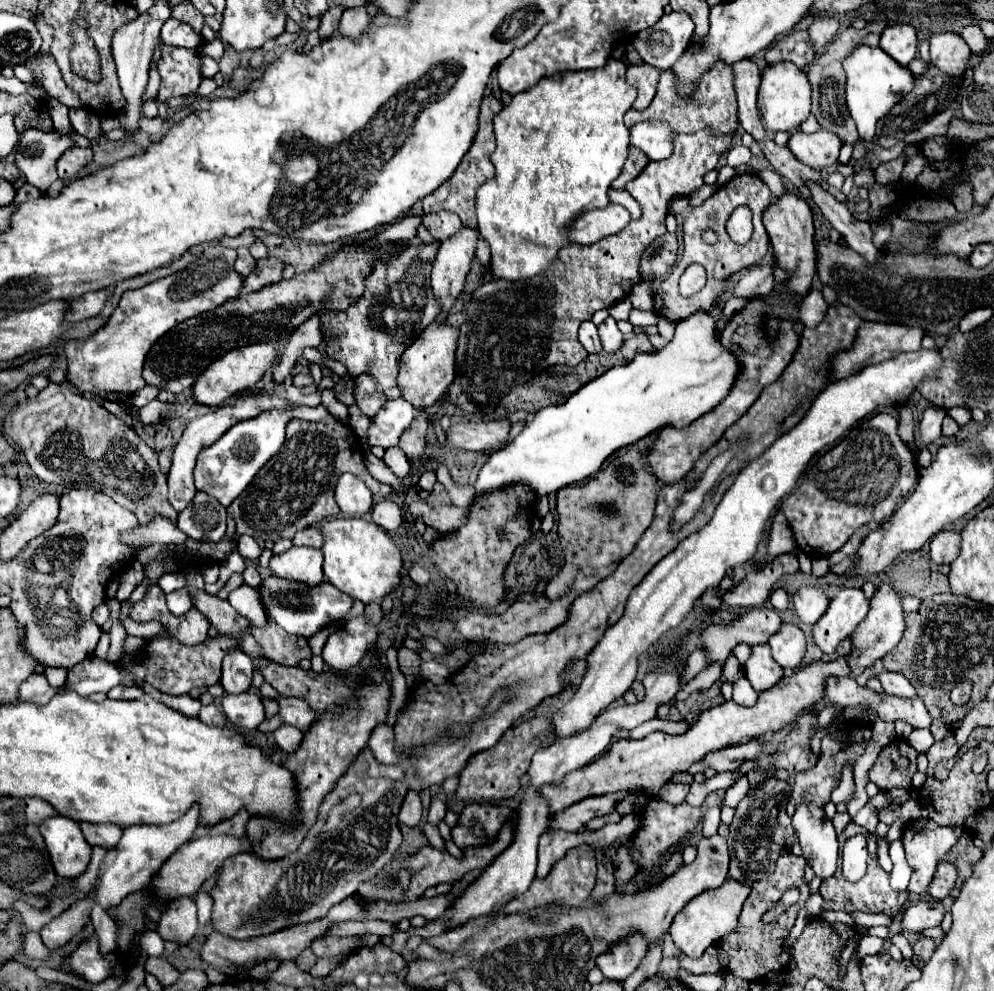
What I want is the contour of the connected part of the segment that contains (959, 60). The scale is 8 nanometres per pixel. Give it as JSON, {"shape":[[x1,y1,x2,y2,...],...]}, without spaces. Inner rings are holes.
{"shape":[[935,34,929,40,931,44,931,64,937,66,943,74,962,80,967,68,969,48,959,34]]}

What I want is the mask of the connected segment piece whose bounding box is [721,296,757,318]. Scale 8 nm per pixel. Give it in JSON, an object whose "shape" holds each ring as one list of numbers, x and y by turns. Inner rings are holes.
{"shape":[[750,297,748,299,744,298,731,298,725,303,725,308,722,309,721,315,725,318,730,318,732,314,738,312,745,308,747,303,754,297]]}

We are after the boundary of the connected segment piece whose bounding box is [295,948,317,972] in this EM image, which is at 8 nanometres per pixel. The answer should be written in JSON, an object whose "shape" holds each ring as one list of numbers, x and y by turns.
{"shape":[[307,948,307,950,305,950,305,952,295,960,295,964,297,964,301,970,305,970,305,972,307,972,315,962,317,962,317,956,313,954,311,948]]}

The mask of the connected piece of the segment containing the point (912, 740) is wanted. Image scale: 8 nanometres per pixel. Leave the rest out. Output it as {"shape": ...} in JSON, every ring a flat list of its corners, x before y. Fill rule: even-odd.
{"shape":[[921,728,921,730,913,730,913,732,909,734,907,742,909,742,917,752,927,752,927,750,931,748,931,744,935,742,935,738,933,738,933,734,931,734,929,728,927,728,927,730]]}

